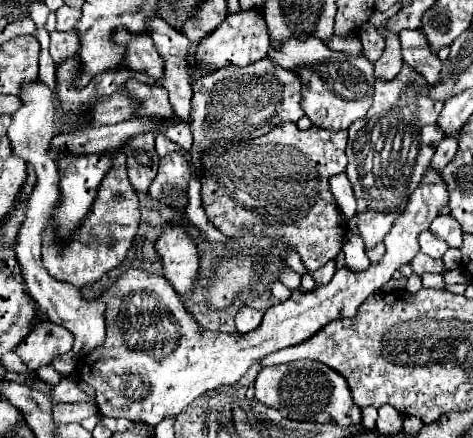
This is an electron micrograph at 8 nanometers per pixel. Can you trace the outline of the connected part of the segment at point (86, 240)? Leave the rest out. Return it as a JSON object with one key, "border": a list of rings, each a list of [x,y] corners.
{"border":[[[122,151],[114,153],[114,165],[104,177],[104,183],[100,185],[100,191],[96,195],[96,203],[92,205],[92,211],[84,219],[82,227],[74,233],[68,247],[62,251],[56,249],[54,243],[54,231],[52,231],[52,219],[46,223],[44,233],[44,247],[42,247],[42,261],[48,273],[58,279],[72,283],[76,287],[84,287],[96,279],[100,279],[104,273],[114,269],[122,263],[126,257],[132,239],[136,235],[140,223],[140,211],[138,211],[138,197],[132,185],[126,177],[126,155]]]}

